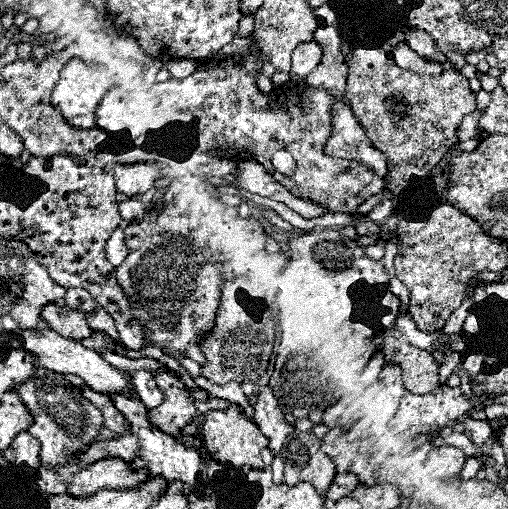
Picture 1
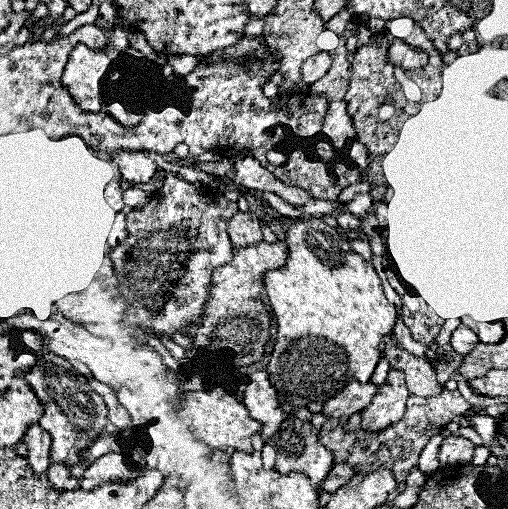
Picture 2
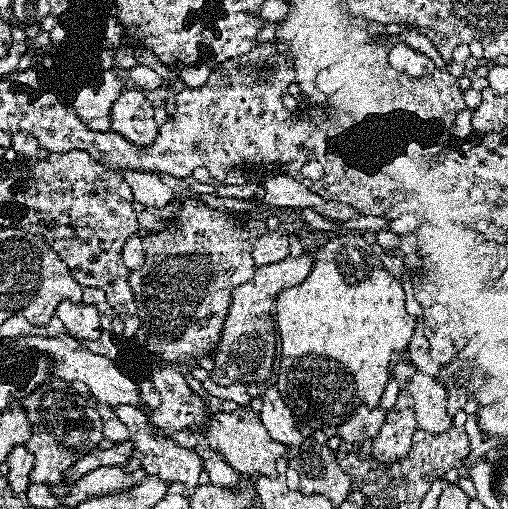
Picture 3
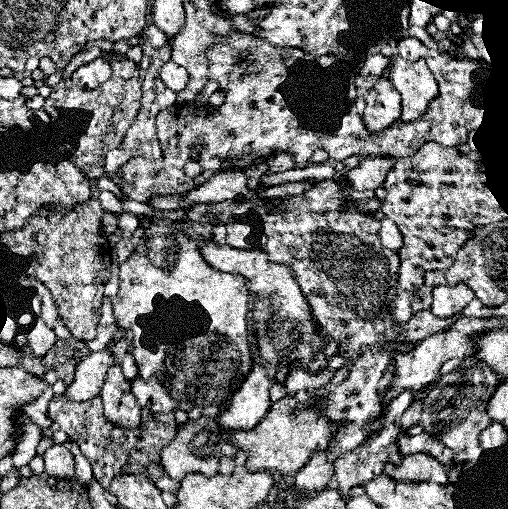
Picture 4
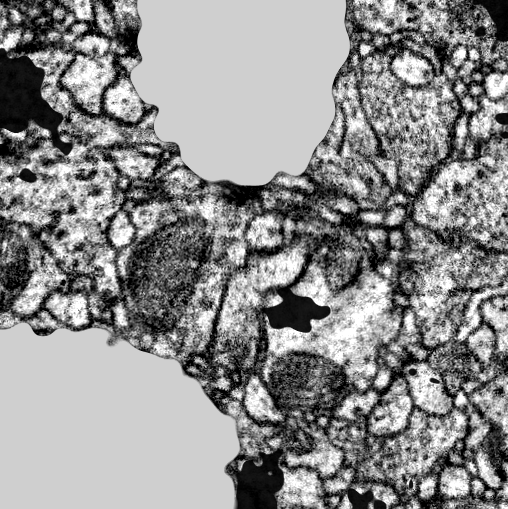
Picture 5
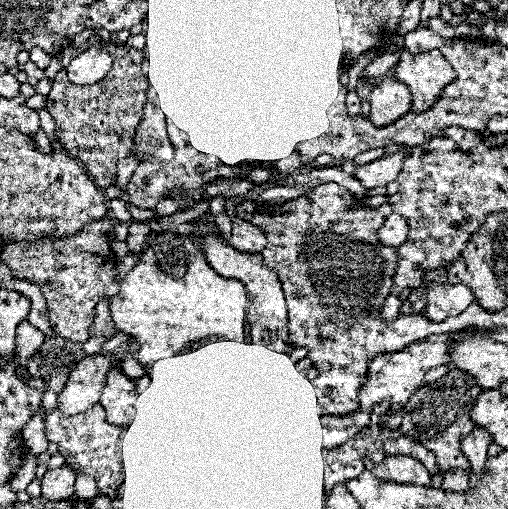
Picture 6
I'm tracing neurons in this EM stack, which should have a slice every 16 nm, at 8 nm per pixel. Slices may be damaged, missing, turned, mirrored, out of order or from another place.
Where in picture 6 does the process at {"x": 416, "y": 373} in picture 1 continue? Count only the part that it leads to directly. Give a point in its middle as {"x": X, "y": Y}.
{"x": 84, "y": 385}

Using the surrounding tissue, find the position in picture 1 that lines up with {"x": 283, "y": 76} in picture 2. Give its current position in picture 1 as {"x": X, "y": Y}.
{"x": 275, "y": 69}

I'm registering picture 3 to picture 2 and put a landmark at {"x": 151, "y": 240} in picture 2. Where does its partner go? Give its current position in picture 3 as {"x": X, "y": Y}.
{"x": 169, "y": 266}

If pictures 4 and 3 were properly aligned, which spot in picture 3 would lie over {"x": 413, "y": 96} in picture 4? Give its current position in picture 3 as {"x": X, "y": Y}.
{"x": 96, "y": 105}

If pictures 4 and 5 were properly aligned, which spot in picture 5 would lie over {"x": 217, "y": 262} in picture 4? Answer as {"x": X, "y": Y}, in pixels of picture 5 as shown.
{"x": 289, "y": 274}

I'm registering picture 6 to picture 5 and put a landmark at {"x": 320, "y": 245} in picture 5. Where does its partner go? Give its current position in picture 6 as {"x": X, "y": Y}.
{"x": 194, "y": 242}

